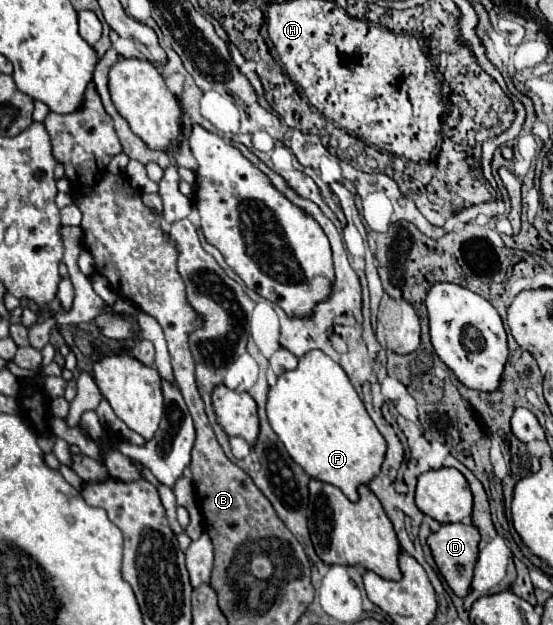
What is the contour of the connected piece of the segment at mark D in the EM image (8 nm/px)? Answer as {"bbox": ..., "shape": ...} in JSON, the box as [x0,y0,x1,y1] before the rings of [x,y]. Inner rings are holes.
{"bbox":[427,524,479,598],"shape":[[[443,524],[427,540],[435,564],[449,588],[465,598],[469,594],[473,568],[477,562],[479,532],[473,524]]]}

